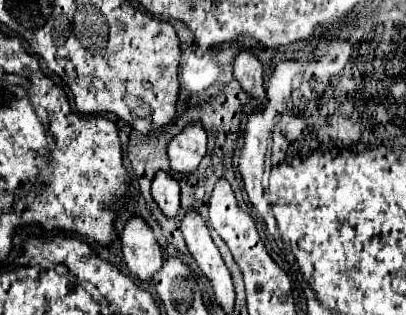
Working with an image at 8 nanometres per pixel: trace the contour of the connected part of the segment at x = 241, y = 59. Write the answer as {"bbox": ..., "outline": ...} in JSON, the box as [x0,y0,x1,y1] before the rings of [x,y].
{"bbox":[234,53,266,103],"outline":[[[240,53],[234,59],[234,77],[250,97],[254,97],[258,103],[266,103],[262,65],[254,55]]]}

